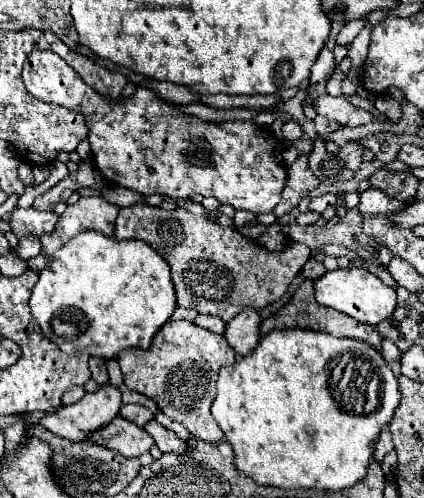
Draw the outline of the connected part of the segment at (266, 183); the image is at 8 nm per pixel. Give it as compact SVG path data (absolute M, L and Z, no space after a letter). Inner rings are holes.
M31 52L23 66L23 82L31 96L43 102L51 102L85 116L93 160L101 174L123 188L135 190L143 196L167 194L177 198L191 198L195 194L215 196L221 204L231 204L235 210L249 210L255 214L273 212L281 202L281 192L287 180L287 168L281 158L281 142L271 130L257 126L255 122L205 122L179 110L177 104L165 102L157 92L139 86L135 94L119 100L111 100L97 90L91 90L71 66L55 52Z

